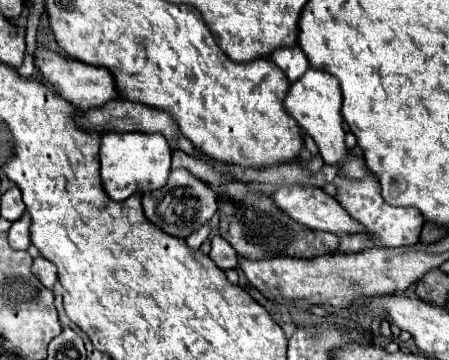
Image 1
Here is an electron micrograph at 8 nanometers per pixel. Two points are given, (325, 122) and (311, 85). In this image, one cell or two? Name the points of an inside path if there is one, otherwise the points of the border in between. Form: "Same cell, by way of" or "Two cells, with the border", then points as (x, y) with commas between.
Same cell, by way of (334, 97)

